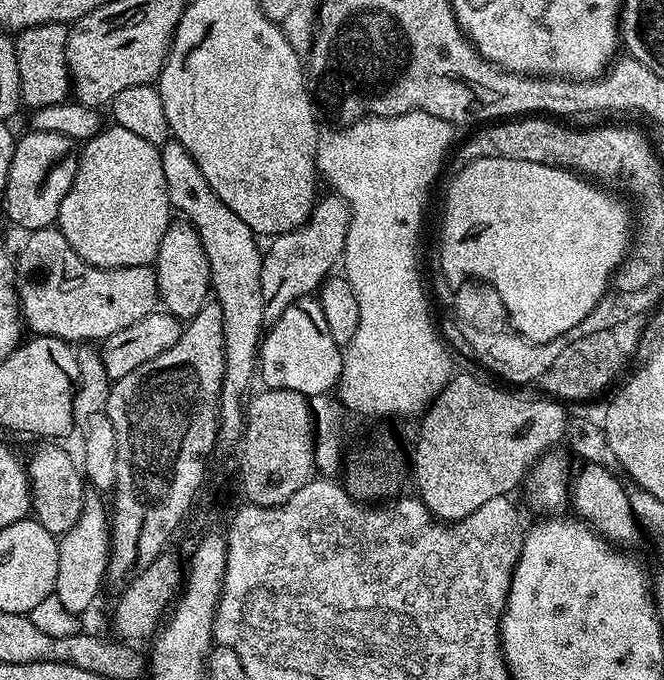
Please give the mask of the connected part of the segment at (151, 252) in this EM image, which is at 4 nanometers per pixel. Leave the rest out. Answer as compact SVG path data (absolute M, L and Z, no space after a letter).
M115 123L83 141L76 177L62 198L58 227L84 263L95 268L151 265L173 216L157 145Z

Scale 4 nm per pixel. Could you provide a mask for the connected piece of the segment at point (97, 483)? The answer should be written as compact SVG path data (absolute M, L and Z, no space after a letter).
M84 342L75 349L76 371L78 377L78 387L72 394L72 423L75 431L80 431L80 452L84 455L82 460L82 475L89 485L93 484L95 491L100 494L111 493L116 487L118 478L118 460L116 454L116 435L114 434L114 422L110 422L108 413L108 389L110 381L106 374L106 368L102 366L102 358L99 351L91 343Z

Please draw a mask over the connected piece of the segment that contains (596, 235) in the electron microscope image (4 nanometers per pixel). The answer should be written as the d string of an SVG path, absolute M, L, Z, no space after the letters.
M482 158L481 160L469 160L467 163L463 165L464 168L460 173L457 174L456 177L452 180L452 185L448 188L448 197L444 200L444 221L440 224L440 268L439 271L443 273L443 275L447 276L449 281L452 282L464 282L464 281L472 281L472 282L483 282L487 287L491 288L496 292L498 298L504 304L504 310L506 313L506 320L509 325L512 324L513 329L518 330L519 335L525 338L530 343L536 344L547 344L552 339L556 339L559 336L566 336L567 332L572 330L574 326L578 326L583 319L590 314L590 310L594 308L594 306L598 306L598 302L602 299L605 292L608 291L610 285L613 283L614 277L616 275L617 268L620 267L621 264L624 263L629 251L630 245L634 240L634 216L628 213L628 208L623 204L622 201L619 200L618 197L615 196L612 192L607 192L607 187L601 186L599 183L593 182L591 179L585 178L575 172L567 172L564 168L555 168L554 166L546 166L545 164L539 164L538 162L526 162L525 160L515 160L514 158Z

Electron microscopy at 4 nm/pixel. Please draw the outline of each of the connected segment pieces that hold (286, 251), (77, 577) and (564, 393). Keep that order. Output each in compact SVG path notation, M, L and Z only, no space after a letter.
M335 194L321 195L308 219L300 228L275 237L260 257L262 318L271 322L284 313L295 300L311 297L328 279L332 268L341 263L348 229L348 203Z
M96 494L85 495L80 501L80 512L76 520L58 540L58 578L55 596L66 610L83 614L96 600L100 586L104 583L110 551L110 512Z
M634 315L629 321L615 325L611 330L572 340L567 348L559 354L552 365L542 374L538 386L551 399L566 404L584 402L602 393L625 368L630 358L635 354L642 336L646 334L648 316Z

